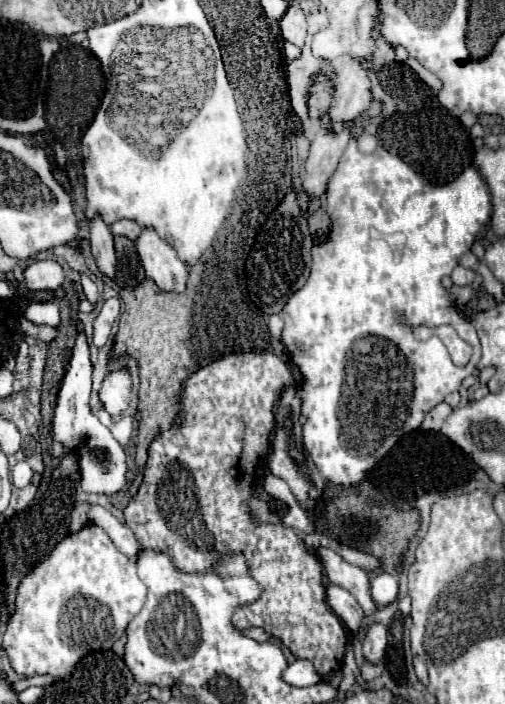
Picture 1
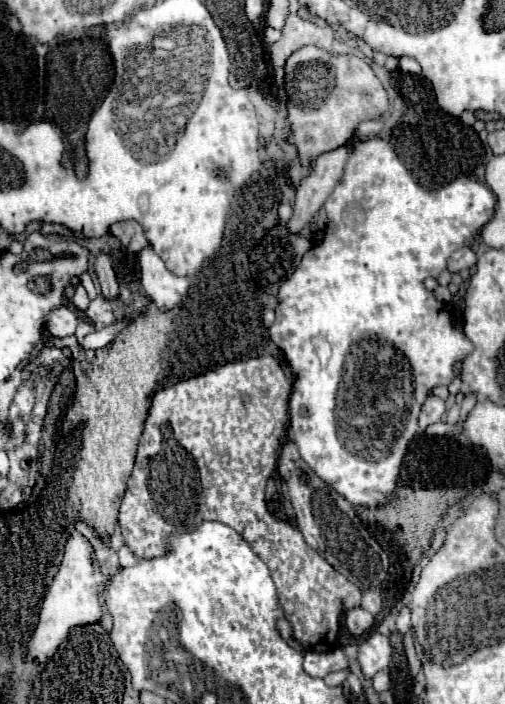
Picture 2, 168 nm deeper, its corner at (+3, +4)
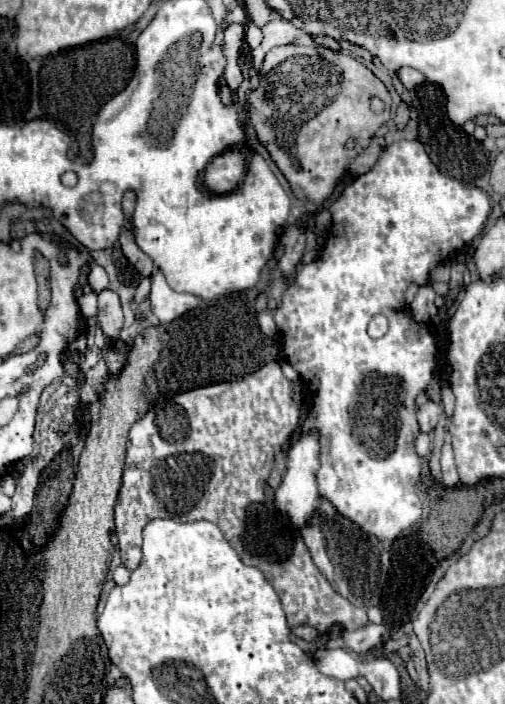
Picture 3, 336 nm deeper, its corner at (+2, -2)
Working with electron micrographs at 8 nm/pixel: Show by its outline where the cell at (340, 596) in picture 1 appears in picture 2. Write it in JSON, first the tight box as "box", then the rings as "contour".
{"box":[346,607,376,637],"contour":[[[360,607],[358,609],[350,609],[346,613],[346,629],[354,637],[360,637],[366,631],[370,631],[374,627],[374,623],[376,623],[374,615],[368,613],[368,611],[364,611],[364,609],[360,609]]]}

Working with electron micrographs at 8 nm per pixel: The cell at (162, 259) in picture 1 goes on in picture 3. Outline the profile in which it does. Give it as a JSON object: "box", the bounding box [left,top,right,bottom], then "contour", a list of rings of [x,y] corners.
{"box":[151,269,201,323],"contour":[[[155,269],[151,273],[151,309],[157,315],[157,319],[161,323],[171,323],[173,319],[177,319],[179,315],[183,315],[185,311],[199,307],[201,299],[191,295],[191,293],[179,293],[173,291],[167,281],[165,275]]]}

